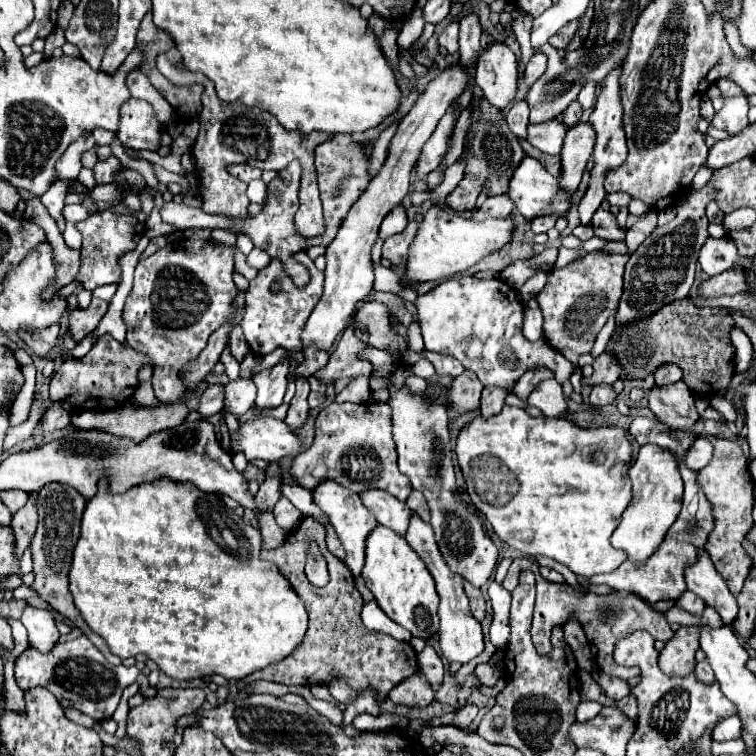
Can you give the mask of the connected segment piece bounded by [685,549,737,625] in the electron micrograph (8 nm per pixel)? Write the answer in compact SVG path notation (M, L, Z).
M699 549L695 563L685 567L685 583L689 591L699 595L709 607L713 607L721 615L725 625L729 625L737 617L737 601L729 593L727 583L713 567L707 551Z

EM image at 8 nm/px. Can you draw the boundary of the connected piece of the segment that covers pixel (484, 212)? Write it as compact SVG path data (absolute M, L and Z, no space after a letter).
M493 195L479 209L473 211L471 219L473 221L481 221L481 219L507 219L513 209L515 207L513 207L513 201L509 199L509 195Z

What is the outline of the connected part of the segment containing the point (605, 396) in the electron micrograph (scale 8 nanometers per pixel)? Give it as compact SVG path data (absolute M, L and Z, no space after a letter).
M597 385L597 387L593 387L593 391L591 391L589 403L591 403L593 407L603 407L603 405L613 403L615 399L617 399L617 393L615 393L615 389L613 389L611 385Z

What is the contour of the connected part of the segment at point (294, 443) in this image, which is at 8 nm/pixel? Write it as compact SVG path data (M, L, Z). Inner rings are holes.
M249 417L247 423L243 423L237 431L235 437L231 437L231 451L243 451L249 461L253 459L263 459L267 463L277 461L281 457L297 457L303 451L303 435L289 431L285 427L285 421L275 419L275 417Z

